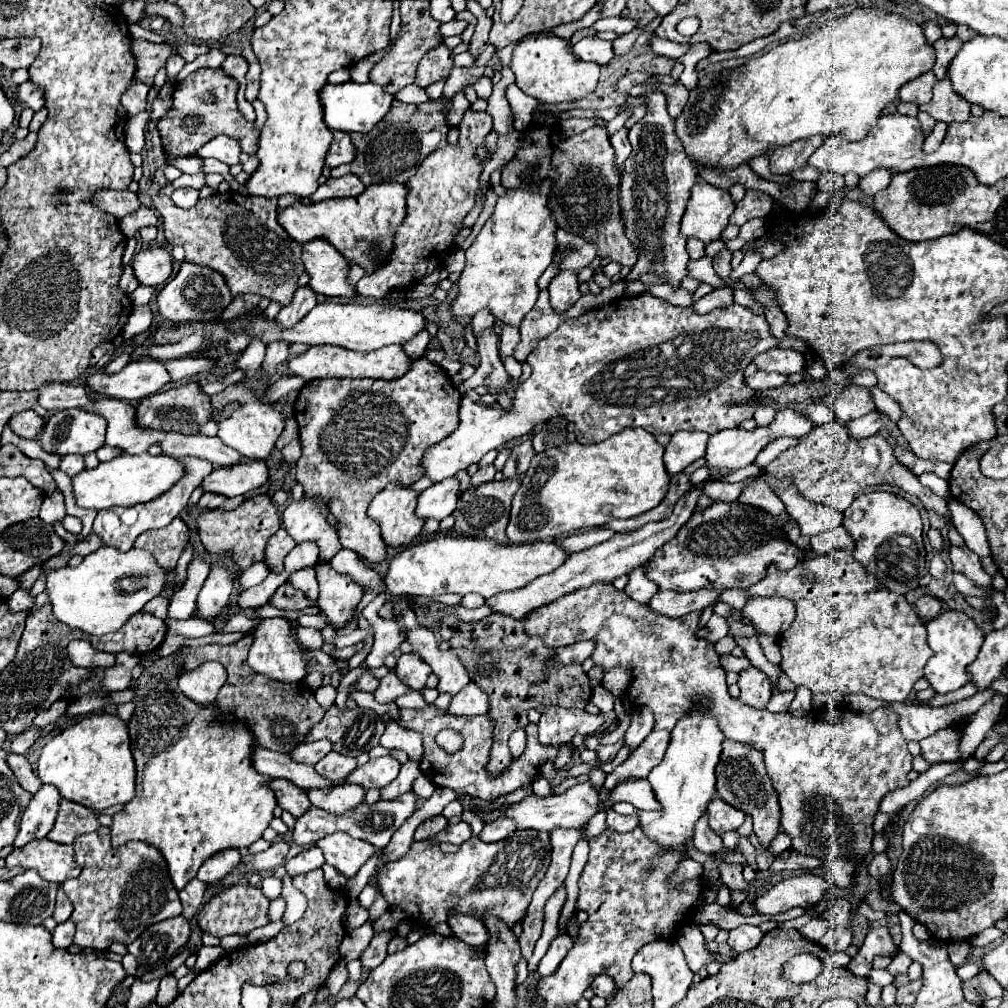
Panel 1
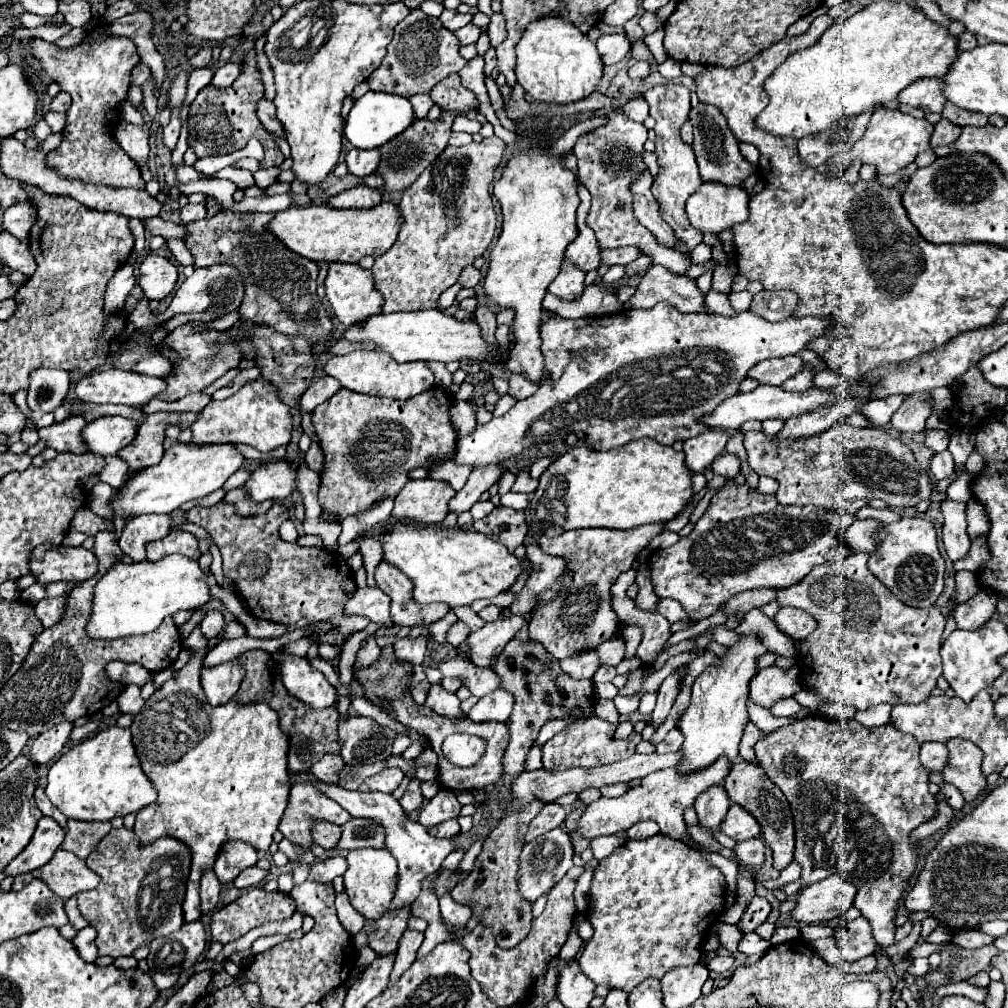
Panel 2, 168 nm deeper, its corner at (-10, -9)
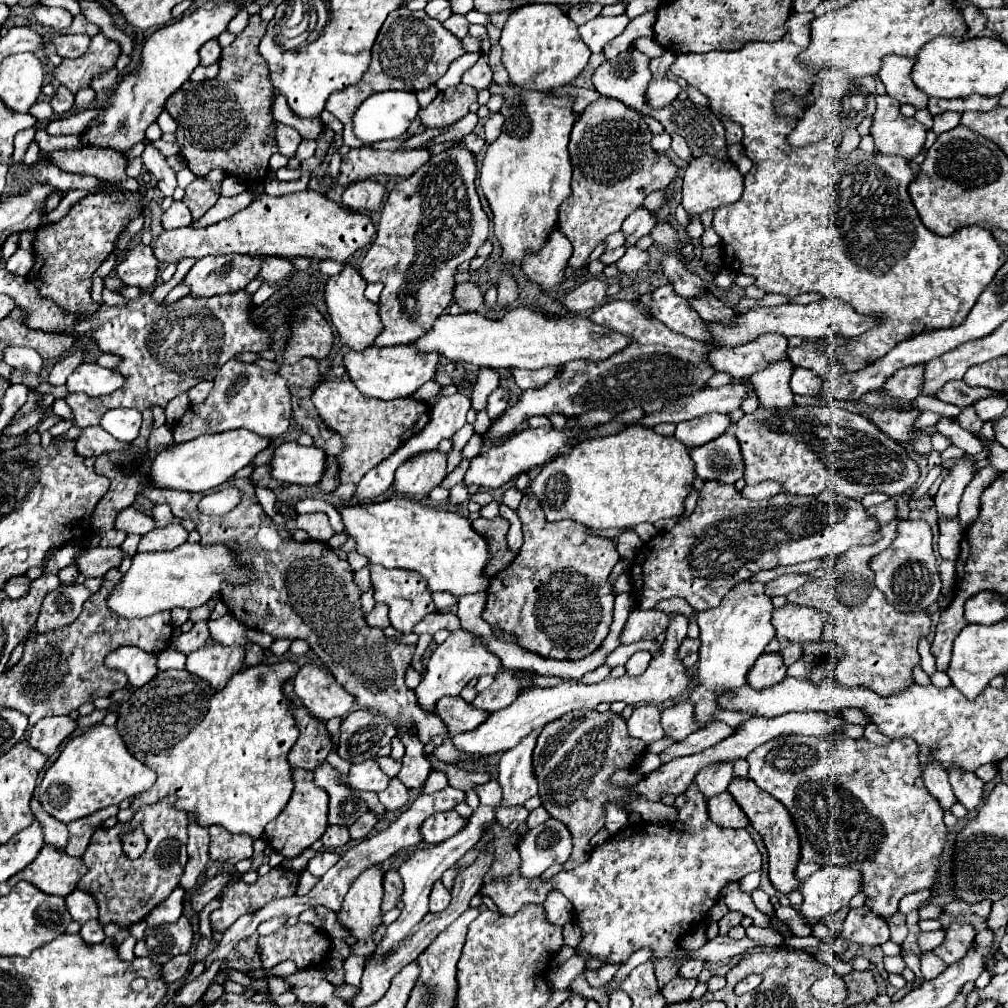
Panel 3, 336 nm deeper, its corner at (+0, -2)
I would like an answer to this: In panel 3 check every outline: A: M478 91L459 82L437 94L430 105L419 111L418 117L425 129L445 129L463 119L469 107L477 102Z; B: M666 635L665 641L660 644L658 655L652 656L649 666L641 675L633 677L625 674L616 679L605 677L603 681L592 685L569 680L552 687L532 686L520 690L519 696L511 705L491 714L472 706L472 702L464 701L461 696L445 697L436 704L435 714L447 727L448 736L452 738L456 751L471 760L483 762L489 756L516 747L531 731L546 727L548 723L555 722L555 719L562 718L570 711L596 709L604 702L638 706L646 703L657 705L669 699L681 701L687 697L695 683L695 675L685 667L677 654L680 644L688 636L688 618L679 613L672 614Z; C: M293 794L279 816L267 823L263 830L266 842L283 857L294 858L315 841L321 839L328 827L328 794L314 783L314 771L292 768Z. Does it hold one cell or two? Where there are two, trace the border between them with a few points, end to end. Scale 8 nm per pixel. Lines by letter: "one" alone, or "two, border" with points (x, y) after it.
A: one
B: two, border (490, 714), (473, 729), (451, 737)
C: one

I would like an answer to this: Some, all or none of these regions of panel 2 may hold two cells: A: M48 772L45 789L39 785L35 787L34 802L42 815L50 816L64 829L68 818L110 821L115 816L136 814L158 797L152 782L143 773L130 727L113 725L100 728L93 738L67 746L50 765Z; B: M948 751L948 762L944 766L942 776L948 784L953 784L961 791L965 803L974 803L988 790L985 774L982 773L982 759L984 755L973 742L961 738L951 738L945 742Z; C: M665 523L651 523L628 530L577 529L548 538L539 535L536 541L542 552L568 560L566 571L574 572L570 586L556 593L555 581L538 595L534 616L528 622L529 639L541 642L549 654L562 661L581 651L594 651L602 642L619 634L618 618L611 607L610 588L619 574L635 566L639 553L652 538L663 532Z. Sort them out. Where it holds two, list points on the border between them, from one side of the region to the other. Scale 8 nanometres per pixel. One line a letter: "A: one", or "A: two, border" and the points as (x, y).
A: two, border (44, 789), (48, 799), (67, 818)
B: one
C: one

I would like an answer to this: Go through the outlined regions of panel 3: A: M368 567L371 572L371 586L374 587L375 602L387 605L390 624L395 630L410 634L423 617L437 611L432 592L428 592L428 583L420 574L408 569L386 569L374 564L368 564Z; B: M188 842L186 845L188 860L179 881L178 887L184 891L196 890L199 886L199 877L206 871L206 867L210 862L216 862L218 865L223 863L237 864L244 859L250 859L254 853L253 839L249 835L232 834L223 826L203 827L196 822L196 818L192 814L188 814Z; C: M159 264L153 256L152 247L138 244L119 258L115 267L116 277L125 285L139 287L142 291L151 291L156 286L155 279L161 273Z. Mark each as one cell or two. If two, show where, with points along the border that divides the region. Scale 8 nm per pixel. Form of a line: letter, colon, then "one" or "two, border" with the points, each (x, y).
A: one
B: two, border (208, 828), (208, 854), (211, 861)
C: one

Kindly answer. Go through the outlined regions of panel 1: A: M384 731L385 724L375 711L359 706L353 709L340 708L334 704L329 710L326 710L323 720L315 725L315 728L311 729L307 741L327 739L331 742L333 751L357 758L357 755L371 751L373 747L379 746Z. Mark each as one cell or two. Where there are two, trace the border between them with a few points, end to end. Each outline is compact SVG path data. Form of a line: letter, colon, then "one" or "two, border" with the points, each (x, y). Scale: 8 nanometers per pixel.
A: one

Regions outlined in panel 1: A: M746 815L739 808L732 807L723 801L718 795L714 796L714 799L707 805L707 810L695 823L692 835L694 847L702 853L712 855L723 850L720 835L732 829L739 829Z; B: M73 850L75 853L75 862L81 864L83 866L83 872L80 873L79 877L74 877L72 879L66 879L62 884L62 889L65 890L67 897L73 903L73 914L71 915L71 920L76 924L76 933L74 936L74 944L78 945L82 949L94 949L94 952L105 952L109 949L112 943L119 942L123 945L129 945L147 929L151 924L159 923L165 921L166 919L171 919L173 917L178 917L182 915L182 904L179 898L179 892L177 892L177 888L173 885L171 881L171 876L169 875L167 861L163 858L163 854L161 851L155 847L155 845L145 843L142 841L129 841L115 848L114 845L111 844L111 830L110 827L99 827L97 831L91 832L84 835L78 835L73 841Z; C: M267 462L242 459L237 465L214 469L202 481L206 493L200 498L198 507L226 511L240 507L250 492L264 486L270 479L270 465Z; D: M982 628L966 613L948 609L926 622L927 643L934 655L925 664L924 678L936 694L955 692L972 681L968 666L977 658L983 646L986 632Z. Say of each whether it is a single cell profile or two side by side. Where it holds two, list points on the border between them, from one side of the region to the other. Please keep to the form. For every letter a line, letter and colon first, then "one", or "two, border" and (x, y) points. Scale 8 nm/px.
A: two, border (706, 810), (708, 824), (719, 835)
B: one
C: two, border (206, 492), (216, 492), (227, 496), (239, 494), (246, 496)
D: one

